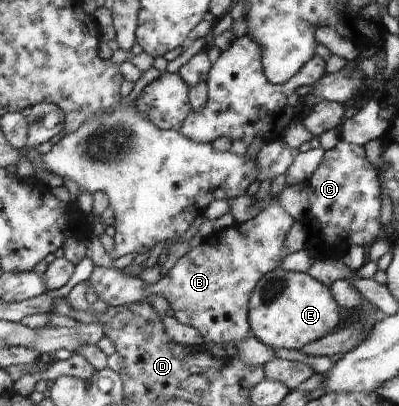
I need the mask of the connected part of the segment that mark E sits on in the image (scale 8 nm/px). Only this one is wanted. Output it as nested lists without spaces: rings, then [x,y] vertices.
[[[273,270],[257,282],[252,292],[249,307],[249,323],[253,335],[265,345],[274,349],[299,349],[308,343],[324,338],[329,329],[335,331],[341,313],[336,298],[323,285],[308,273]]]

